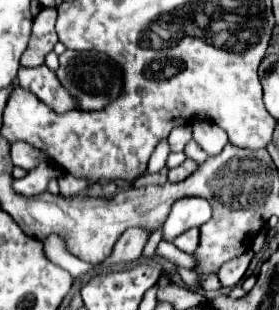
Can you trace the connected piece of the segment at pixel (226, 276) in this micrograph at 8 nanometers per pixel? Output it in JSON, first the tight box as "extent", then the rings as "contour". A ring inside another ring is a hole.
{"extent":[217,251,253,289],"contour":[[[247,251],[241,257],[235,257],[227,265],[223,265],[223,269],[217,273],[221,285],[223,287],[229,287],[229,289],[235,287],[243,279],[243,275],[245,275],[251,259],[253,259],[253,251]]]}

